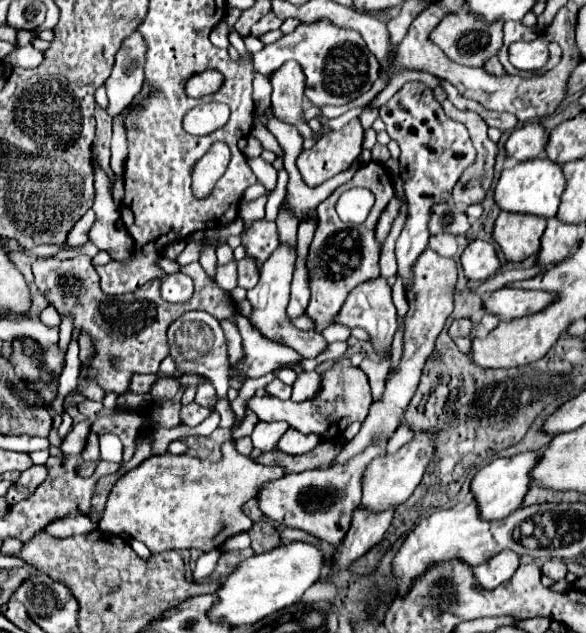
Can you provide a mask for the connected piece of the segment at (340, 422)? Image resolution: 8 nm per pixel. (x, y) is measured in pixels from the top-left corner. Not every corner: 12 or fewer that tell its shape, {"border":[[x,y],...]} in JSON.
{"border":[[349,360],[323,374],[321,392],[295,404],[253,396],[247,408],[329,440],[363,422],[367,376]]}

